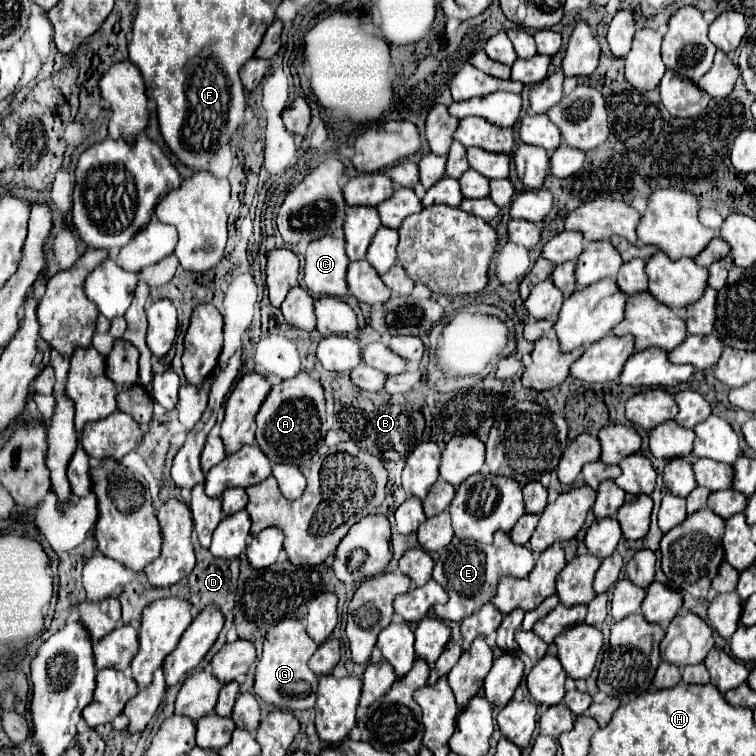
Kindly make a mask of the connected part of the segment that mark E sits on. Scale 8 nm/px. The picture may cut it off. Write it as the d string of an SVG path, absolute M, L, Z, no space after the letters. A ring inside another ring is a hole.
M498 531L494 535L492 545L476 543L470 539L452 539L438 555L436 567L434 567L434 581L438 581L444 591L450 595L450 601L446 605L436 605L434 611L444 621L462 621L464 617L476 613L482 605L490 603L490 599L496 593L498 579L504 575L510 577L528 577L528 573L534 567L532 551L524 545L512 543L510 535L504 531Z

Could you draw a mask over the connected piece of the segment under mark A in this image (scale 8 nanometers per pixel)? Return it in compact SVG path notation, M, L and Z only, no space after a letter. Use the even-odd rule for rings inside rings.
M302 371L296 377L274 385L256 415L256 425L256 443L272 463L306 463L316 453L318 443L328 433L324 389L320 381Z

